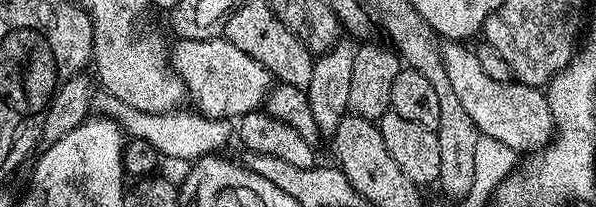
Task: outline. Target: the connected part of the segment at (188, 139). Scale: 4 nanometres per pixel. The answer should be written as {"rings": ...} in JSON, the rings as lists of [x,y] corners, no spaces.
{"rings":[[[110,97],[104,98],[103,111],[104,116],[118,121],[128,132],[136,139],[146,139],[148,143],[155,146],[156,152],[175,151],[179,159],[188,159],[194,161],[202,159],[204,155],[210,155],[218,152],[218,147],[226,145],[230,139],[233,139],[233,123],[229,119],[209,119],[202,113],[195,115],[185,115],[181,110],[166,115],[154,115],[145,113],[125,105],[119,99]]]}

